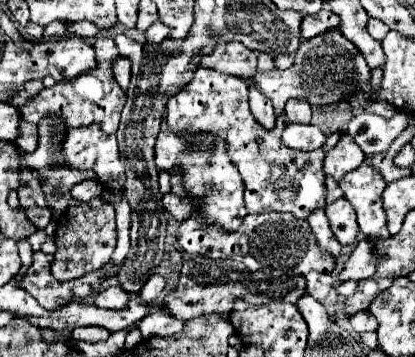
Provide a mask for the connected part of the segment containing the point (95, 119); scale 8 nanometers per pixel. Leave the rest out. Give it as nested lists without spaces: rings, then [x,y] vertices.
[[[103,36],[97,38],[93,50],[97,54],[97,66],[93,70],[79,74],[79,78],[73,78],[71,82],[57,82],[51,88],[43,88],[37,96],[33,96],[25,106],[19,108],[21,116],[35,124],[45,118],[57,118],[69,128],[99,124],[105,134],[115,134],[125,104],[125,92],[119,88],[119,84],[113,78],[113,62],[117,60],[119,50],[111,38]]]

